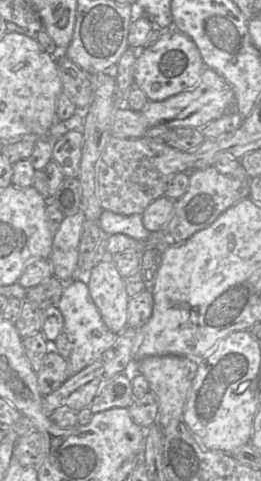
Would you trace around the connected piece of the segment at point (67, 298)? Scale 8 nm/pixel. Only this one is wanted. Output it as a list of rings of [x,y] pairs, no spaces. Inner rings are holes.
[[[75,278],[65,283],[64,291],[57,304],[64,318],[64,329],[73,343],[72,352],[67,359],[70,364],[70,376],[77,374],[94,363],[109,349],[118,334],[113,333],[103,322],[100,312],[94,303],[85,278]]]

